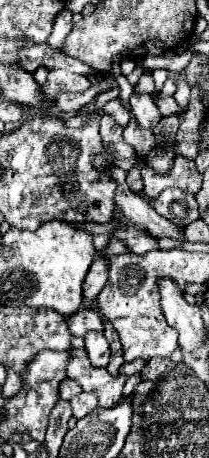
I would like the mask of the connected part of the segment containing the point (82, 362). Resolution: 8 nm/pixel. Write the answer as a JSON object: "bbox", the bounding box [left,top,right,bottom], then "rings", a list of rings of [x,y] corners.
{"bbox":[67,348,127,408],"rings":[[[71,348],[71,362],[67,364],[67,376],[75,378],[85,392],[93,392],[99,398],[99,406],[109,408],[123,396],[123,386],[127,376],[111,376],[105,368],[91,366],[87,352]]]}

